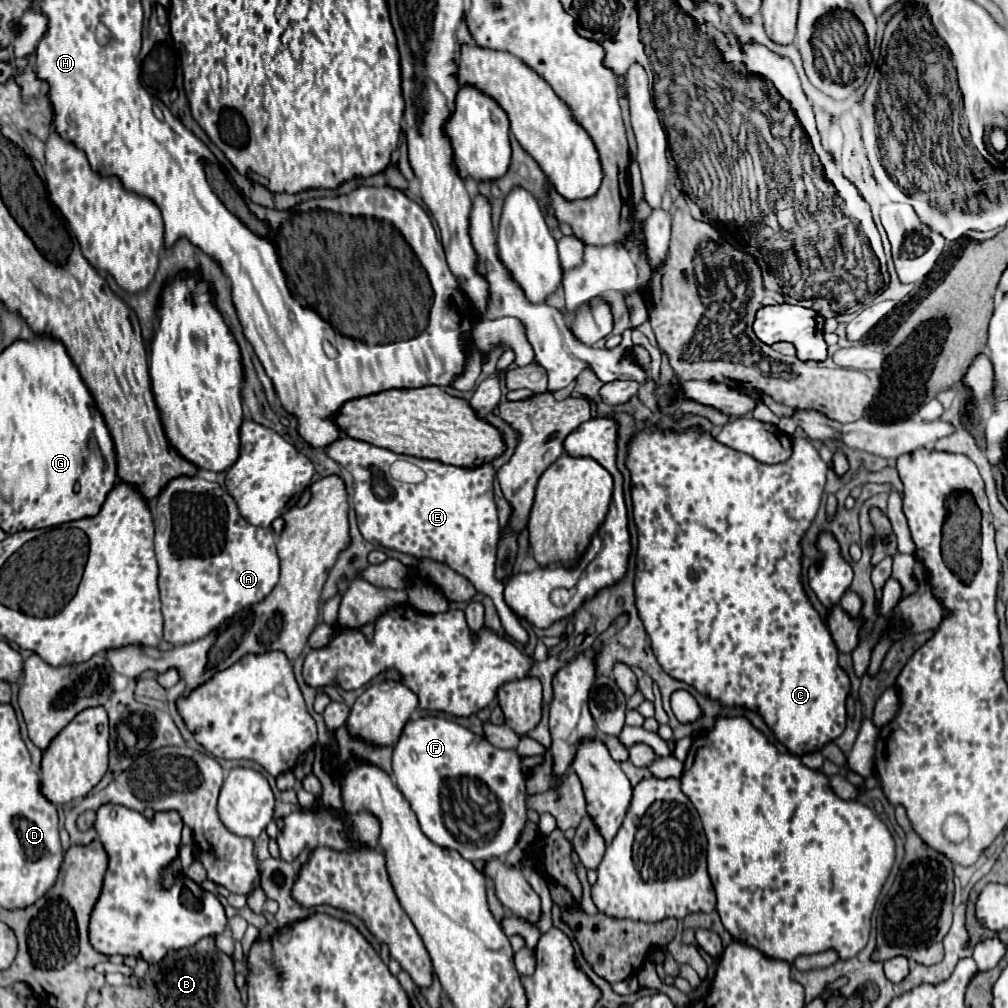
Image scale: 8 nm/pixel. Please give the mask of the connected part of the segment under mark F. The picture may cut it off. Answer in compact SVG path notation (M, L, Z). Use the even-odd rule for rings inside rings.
M424 716L416 720L408 720L402 728L402 734L394 746L392 754L392 770L396 776L396 784L404 798L410 802L414 814L418 816L422 832L436 842L438 846L458 850L466 860L488 860L488 858L504 858L516 844L518 834L526 824L526 782L522 776L522 758L516 750L500 750L494 748L484 736L470 732L468 728L436 716ZM454 776L470 776L484 782L496 796L500 804L500 828L488 838L484 844L476 846L472 842L458 842L442 820L440 796L444 788L444 778Z

